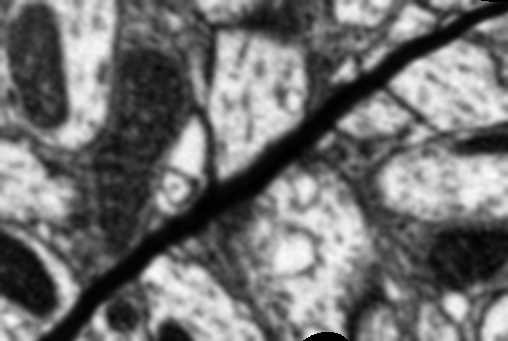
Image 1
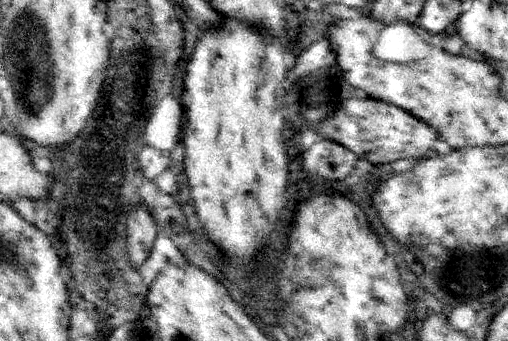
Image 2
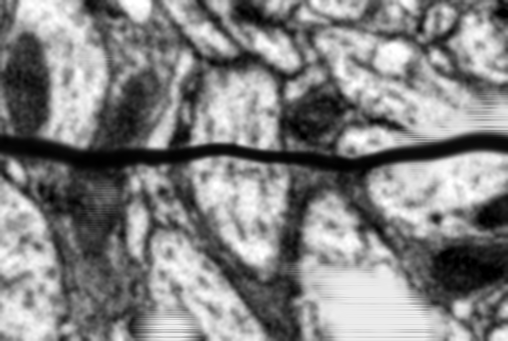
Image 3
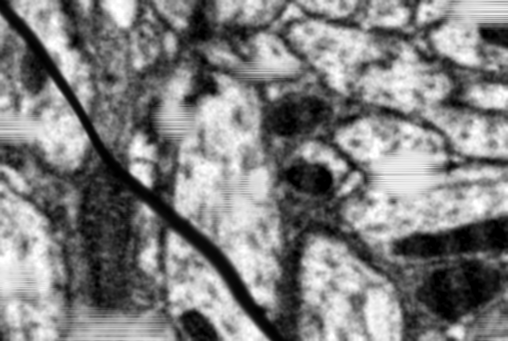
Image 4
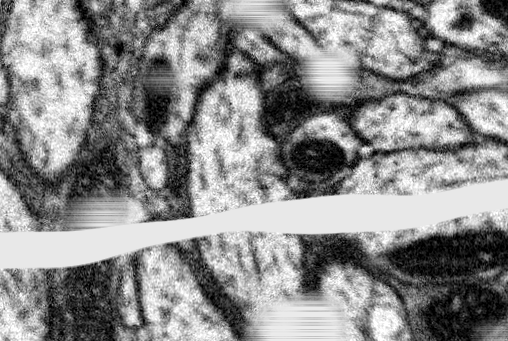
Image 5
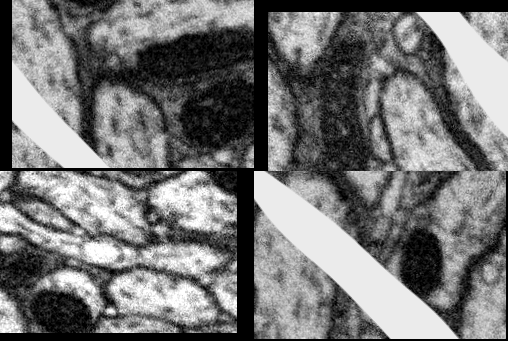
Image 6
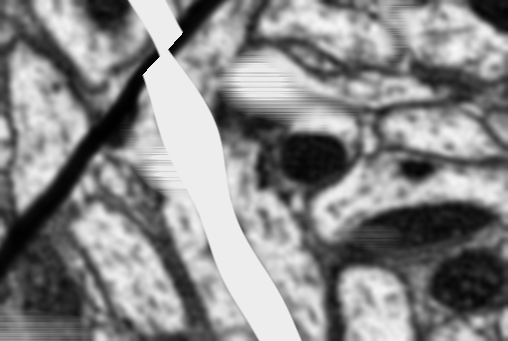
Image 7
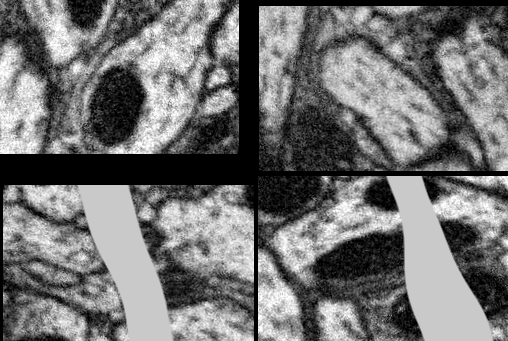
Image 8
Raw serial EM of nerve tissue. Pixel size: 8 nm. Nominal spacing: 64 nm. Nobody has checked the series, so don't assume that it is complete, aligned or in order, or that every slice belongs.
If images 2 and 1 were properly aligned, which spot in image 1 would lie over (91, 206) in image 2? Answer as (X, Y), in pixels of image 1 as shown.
(106, 225)

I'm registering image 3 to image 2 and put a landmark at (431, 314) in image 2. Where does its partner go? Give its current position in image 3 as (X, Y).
(431, 299)

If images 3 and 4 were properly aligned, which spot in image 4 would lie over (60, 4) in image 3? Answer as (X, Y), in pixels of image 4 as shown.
(47, 4)

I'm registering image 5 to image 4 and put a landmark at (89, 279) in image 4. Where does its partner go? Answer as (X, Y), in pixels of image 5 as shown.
(78, 316)

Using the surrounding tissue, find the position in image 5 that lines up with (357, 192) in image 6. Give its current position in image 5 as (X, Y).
(90, 17)

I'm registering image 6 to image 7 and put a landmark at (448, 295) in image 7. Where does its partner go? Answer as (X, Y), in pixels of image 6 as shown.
(192, 133)

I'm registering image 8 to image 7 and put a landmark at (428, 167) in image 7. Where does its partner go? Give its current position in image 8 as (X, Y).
(436, 184)

